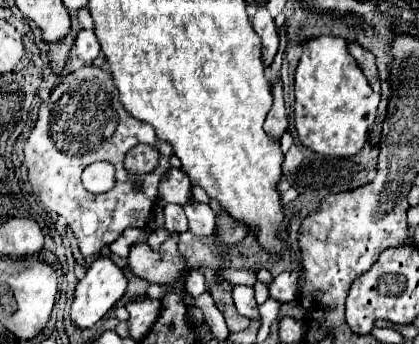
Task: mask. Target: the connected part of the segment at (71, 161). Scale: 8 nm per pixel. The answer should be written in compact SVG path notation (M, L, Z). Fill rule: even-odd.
M95 66L79 68L67 74L51 92L49 100L39 106L39 118L25 142L25 166L33 192L47 210L55 210L67 220L79 240L83 256L99 254L103 246L115 242L129 226L145 226L157 198L157 184L169 170L173 148L155 136L153 126L131 118L119 102L109 70ZM137 144L153 144L159 150L159 166L151 174L127 174L123 170L123 154ZM97 160L107 160L117 170L117 186L105 194L91 194L81 184L81 172ZM141 180L143 190L137 192L133 182Z

